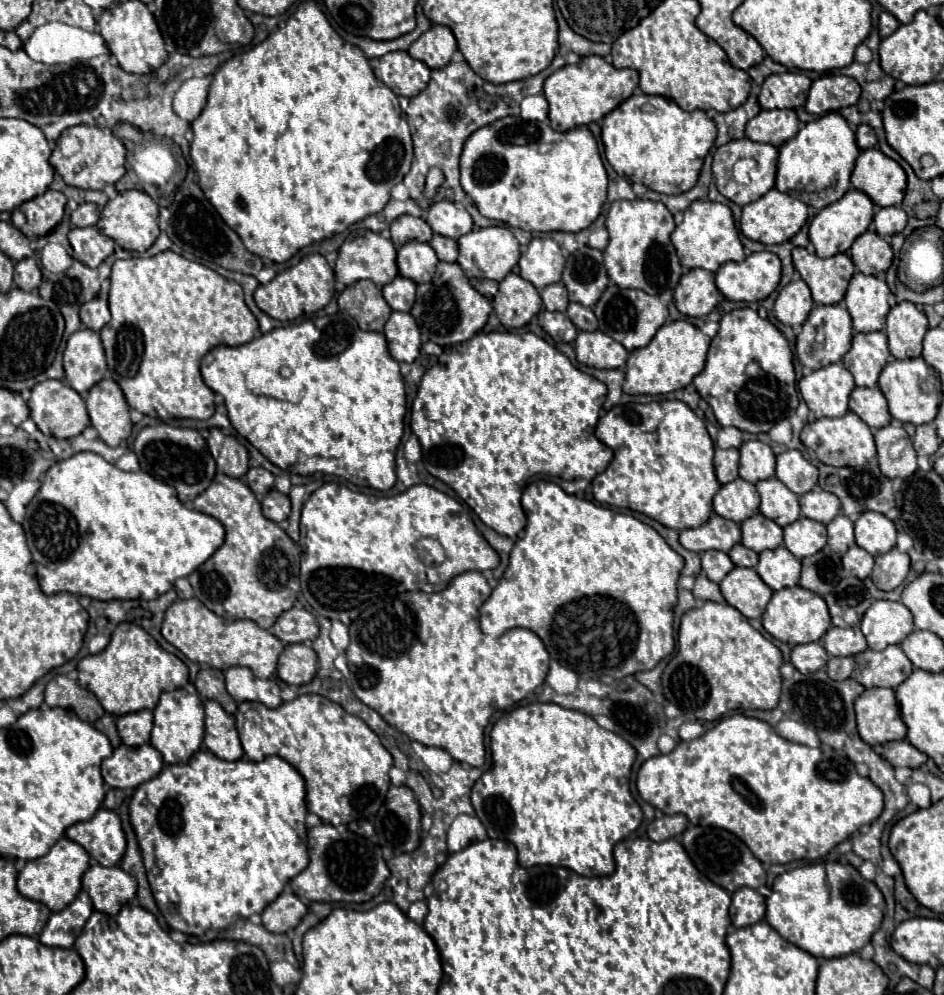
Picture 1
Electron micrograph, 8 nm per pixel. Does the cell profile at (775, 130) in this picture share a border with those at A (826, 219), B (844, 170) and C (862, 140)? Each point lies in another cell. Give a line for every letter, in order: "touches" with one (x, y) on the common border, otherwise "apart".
A: apart
B: touches (792, 137)
C: apart

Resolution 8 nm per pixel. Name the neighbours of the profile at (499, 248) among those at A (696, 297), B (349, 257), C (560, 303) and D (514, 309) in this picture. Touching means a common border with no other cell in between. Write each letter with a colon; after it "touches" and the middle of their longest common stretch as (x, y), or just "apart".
A: apart
B: apart
C: apart
D: touches (507, 275)

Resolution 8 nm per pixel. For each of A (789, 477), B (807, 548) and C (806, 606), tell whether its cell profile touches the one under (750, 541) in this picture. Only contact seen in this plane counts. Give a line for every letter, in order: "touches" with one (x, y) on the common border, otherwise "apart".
A: apart
B: touches (782, 535)
C: apart

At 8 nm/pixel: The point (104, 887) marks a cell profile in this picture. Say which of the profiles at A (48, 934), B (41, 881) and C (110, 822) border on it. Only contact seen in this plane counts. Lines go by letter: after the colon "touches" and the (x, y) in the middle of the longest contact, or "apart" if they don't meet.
A: touches (89, 897)
B: touches (82, 875)
C: touches (104, 865)

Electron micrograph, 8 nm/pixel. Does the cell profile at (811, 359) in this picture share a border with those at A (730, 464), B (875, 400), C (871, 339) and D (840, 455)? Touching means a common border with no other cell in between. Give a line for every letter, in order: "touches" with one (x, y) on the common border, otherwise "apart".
A: apart
B: apart
C: touches (849, 346)
D: apart

